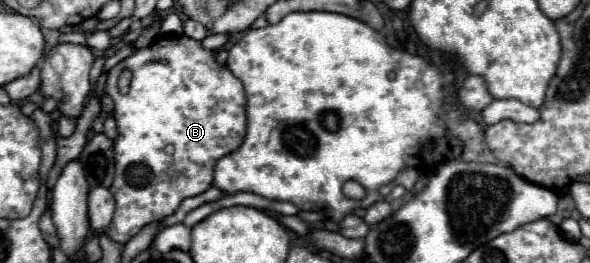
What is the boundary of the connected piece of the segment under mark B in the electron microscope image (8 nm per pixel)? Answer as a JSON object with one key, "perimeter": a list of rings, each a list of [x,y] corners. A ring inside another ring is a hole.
{"perimeter":[[[159,38],[147,48],[137,50],[127,60],[119,62],[109,70],[107,94],[115,102],[115,122],[117,122],[117,140],[115,140],[115,180],[111,192],[117,202],[117,210],[107,236],[115,242],[129,242],[135,234],[141,232],[147,224],[159,222],[177,212],[179,204],[189,198],[203,194],[213,184],[213,166],[215,162],[237,150],[245,136],[245,90],[243,84],[215,62],[215,56],[207,52],[201,42],[179,38]],[[131,70],[131,86],[127,94],[121,94],[117,88],[119,74]]]}

